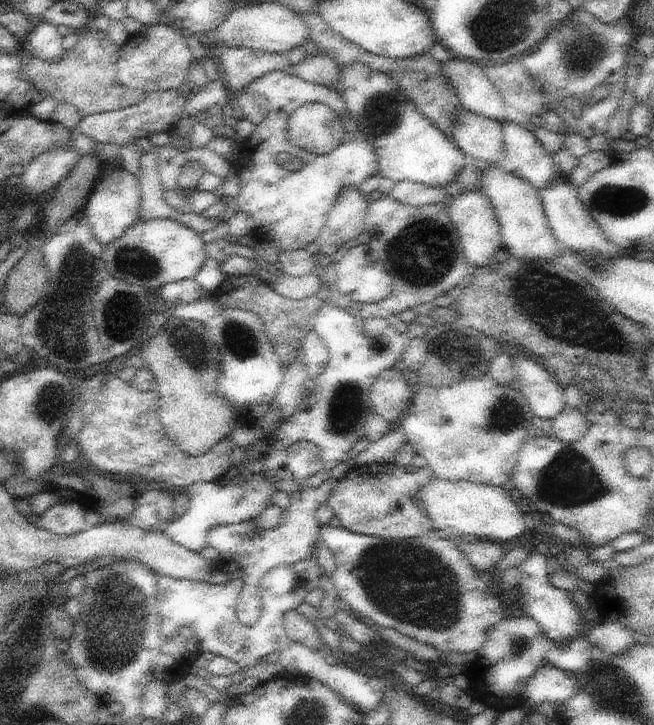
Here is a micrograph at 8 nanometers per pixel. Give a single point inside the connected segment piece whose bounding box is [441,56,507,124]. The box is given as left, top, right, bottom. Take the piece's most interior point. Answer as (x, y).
(475, 92)

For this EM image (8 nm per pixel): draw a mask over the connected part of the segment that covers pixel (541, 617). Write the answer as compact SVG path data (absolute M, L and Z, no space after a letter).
M531 550L529 558L523 560L523 564L517 568L519 570L519 590L521 590L521 600L519 600L519 614L527 614L531 616L533 620L539 622L539 626L543 628L545 636L557 644L569 644L573 642L577 636L579 636L579 630L581 630L581 622L579 622L579 612L575 608L575 604L571 602L571 594L565 592L565 590L559 590L557 586L551 584L549 580L549 574L545 570L545 564L547 564L547 558L545 554L537 552L537 550Z

